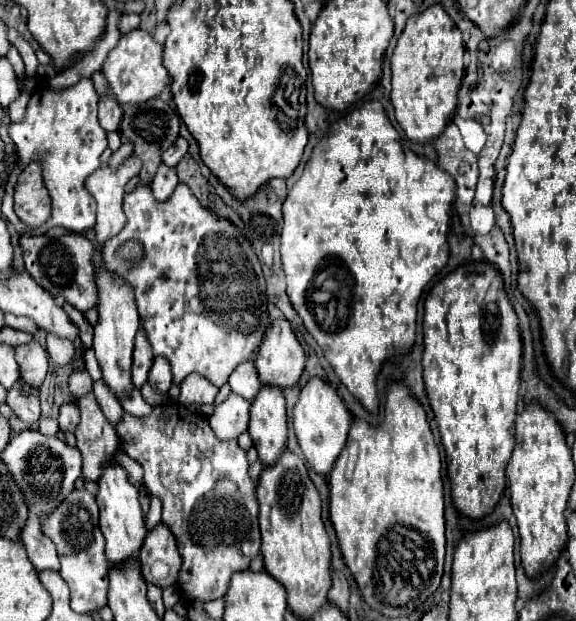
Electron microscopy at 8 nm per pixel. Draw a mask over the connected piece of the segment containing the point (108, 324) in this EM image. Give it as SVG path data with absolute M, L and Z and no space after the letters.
M107 269L95 273L97 287L99 287L99 325L95 327L95 343L93 349L97 353L103 381L111 395L123 403L131 399L133 393L133 379L131 379L131 365L133 365L133 339L139 331L139 315L133 301L133 293L125 287L125 283L113 277Z

